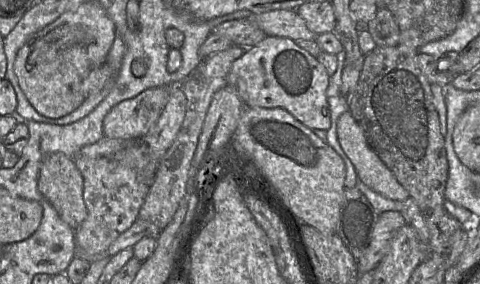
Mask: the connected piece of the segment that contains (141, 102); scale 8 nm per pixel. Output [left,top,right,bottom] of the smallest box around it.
[103,86,179,140]

